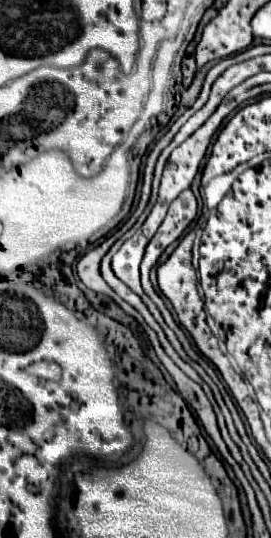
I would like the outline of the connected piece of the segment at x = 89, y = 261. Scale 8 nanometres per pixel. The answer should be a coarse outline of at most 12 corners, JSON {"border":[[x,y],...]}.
{"border":[[139,204],[131,216],[101,244],[78,261],[82,284],[94,292],[112,296],[112,288],[100,272],[102,256],[144,212]]}

